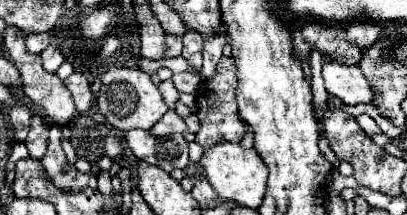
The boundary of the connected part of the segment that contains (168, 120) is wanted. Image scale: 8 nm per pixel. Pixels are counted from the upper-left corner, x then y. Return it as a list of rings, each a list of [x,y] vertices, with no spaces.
[[[168,111],[152,129],[150,129],[150,133],[156,133],[158,137],[164,137],[166,133],[186,133],[188,131],[188,127],[186,127],[186,123],[176,115],[176,111]]]

